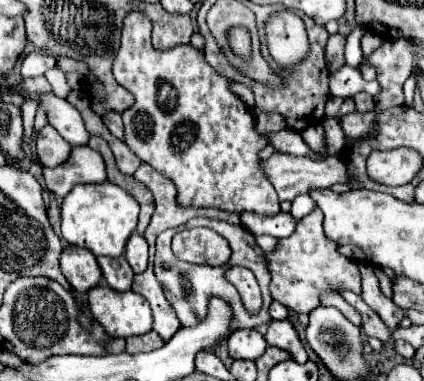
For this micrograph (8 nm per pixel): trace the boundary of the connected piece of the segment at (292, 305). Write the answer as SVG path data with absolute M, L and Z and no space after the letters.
M314 209L310 215L302 217L296 225L296 231L286 237L280 239L278 247L274 253L266 255L270 273L272 273L272 283L270 283L270 293L272 299L280 301L282 305L286 305L288 309L300 311L300 313L310 313L314 307L320 305L318 295L322 289L334 289L334 287L344 287L350 289L354 293L360 293L360 271L358 265L348 259L342 257L336 251L336 243L332 243L330 239L326 239L324 231L322 231L322 211Z

